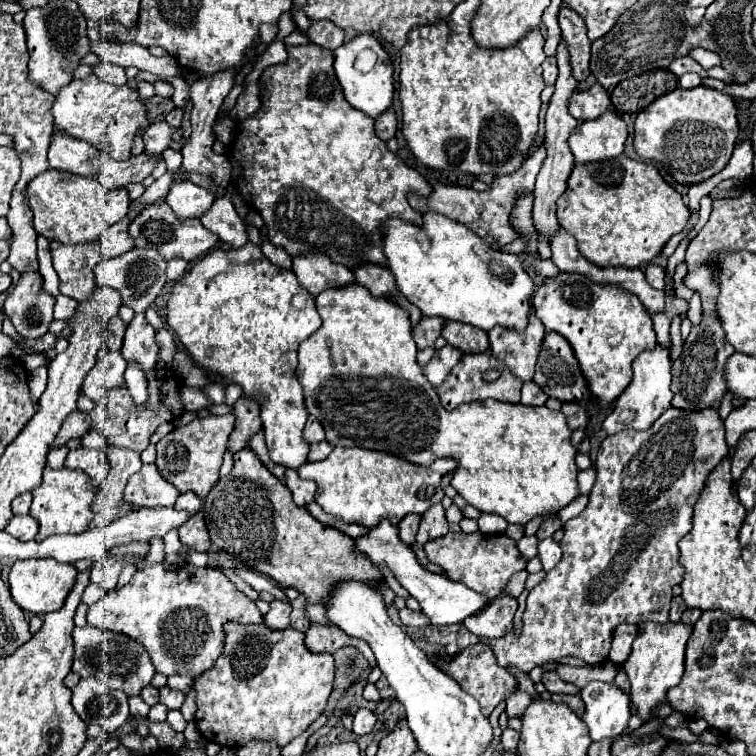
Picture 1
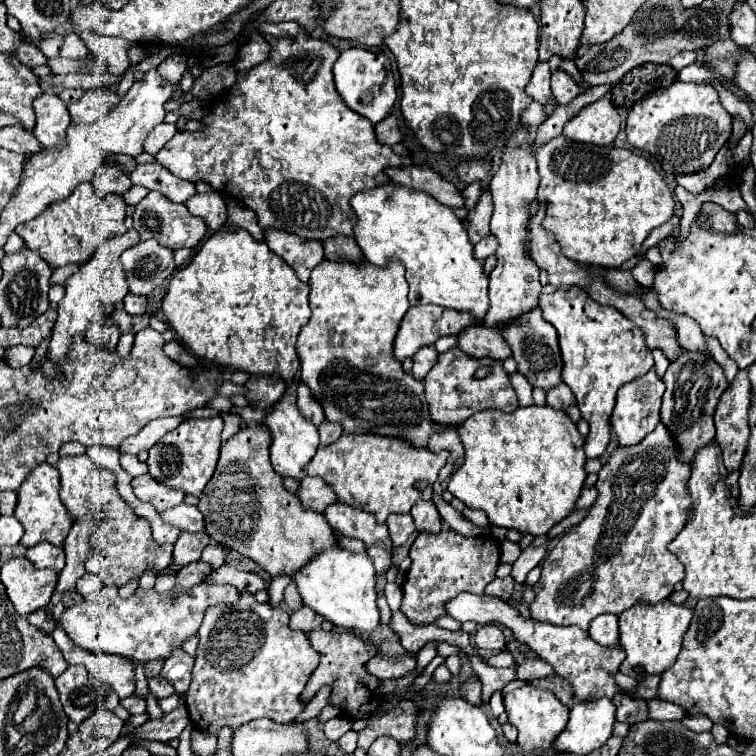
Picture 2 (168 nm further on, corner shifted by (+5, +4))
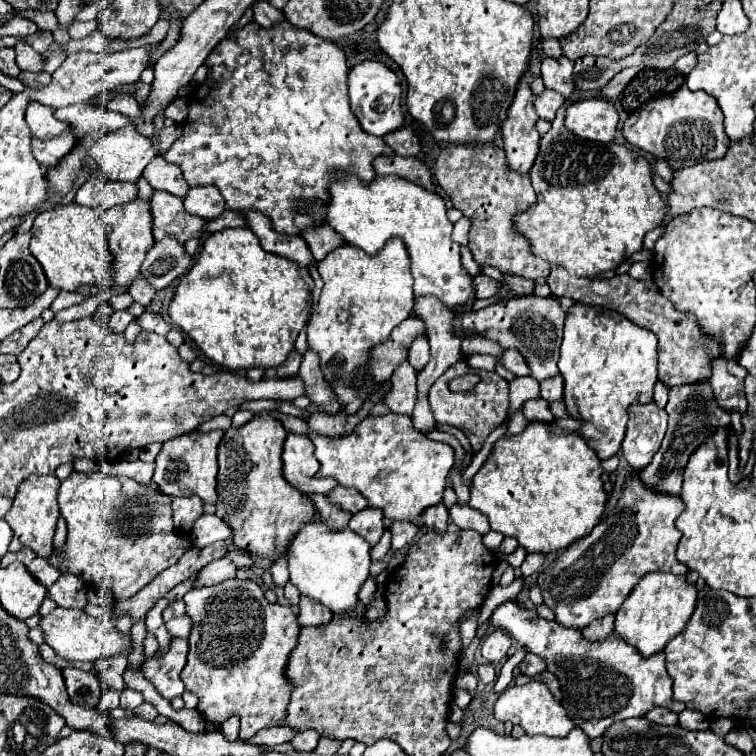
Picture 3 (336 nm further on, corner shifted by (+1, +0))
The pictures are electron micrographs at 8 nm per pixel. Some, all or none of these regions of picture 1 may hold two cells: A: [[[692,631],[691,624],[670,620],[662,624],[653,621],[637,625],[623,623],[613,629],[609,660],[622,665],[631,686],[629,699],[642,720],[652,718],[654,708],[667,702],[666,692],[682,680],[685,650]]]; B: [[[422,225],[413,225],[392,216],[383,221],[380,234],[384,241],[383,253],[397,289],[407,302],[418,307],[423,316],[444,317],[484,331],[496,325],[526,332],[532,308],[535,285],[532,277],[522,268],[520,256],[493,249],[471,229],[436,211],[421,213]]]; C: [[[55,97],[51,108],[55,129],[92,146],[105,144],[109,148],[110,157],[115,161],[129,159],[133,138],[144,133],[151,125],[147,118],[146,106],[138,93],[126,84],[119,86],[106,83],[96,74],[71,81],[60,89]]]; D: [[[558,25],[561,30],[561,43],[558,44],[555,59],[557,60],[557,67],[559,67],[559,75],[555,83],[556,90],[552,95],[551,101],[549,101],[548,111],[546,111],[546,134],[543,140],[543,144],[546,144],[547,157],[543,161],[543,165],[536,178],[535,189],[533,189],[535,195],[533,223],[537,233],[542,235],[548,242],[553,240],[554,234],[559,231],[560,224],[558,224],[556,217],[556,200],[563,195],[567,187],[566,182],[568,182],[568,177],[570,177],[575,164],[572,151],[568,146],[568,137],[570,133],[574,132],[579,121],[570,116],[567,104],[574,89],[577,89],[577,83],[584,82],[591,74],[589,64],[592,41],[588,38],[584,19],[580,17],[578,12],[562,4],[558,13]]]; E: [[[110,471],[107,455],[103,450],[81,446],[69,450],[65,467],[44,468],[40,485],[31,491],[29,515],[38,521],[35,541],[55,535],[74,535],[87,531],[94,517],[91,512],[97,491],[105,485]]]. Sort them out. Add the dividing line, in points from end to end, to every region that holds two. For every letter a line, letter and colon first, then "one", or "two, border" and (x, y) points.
A: two, border (637, 625), (629, 655), (621, 664)
B: one
C: one
D: two, border (561, 42), (564, 44), (568, 54), (571, 74), (577, 82)
E: two, border (65, 465), (67, 468), (81, 471), (96, 491)

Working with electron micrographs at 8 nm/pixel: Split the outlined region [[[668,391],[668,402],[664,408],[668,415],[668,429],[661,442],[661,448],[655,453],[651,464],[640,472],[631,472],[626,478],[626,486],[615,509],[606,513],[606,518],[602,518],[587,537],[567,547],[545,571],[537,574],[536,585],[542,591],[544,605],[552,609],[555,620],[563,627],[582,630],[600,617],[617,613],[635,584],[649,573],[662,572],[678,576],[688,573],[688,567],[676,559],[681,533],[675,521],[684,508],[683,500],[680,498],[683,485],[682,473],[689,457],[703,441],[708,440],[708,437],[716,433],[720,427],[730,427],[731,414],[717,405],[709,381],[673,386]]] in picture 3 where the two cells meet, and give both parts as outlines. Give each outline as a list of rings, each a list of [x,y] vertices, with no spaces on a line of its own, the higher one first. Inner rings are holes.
[[[709,381],[673,386],[668,391],[668,402],[664,408],[668,415],[668,429],[665,438],[661,442],[661,448],[657,450],[651,460],[651,464],[638,472],[638,477],[646,489],[680,496],[683,485],[682,473],[687,466],[689,457],[703,441],[708,440],[708,437],[716,433],[717,429],[730,427],[731,414],[717,405]]]
[[[631,472],[626,478],[625,485],[622,497],[618,500],[615,509],[606,513],[606,518],[602,518],[602,521],[589,532],[587,537],[567,547],[553,563],[548,565],[545,571],[537,574],[536,585],[542,591],[544,605],[552,609],[555,620],[563,627],[582,630],[600,617],[617,613],[635,584],[649,573],[662,572],[678,576],[688,573],[688,567],[676,559],[681,533],[675,521],[683,511],[683,500],[680,496],[646,489],[638,477],[638,472]]]

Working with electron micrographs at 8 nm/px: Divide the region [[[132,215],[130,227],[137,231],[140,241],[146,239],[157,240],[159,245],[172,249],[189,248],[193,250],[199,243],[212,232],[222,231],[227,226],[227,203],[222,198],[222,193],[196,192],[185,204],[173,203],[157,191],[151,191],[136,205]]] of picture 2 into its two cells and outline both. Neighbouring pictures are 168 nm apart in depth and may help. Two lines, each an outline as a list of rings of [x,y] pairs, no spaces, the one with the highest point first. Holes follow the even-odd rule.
[[[151,191],[143,197],[141,202],[136,205],[134,212],[130,219],[130,222],[133,221],[130,223],[130,227],[137,231],[140,241],[153,238],[159,242],[159,245],[172,249],[174,252],[176,249],[182,248],[193,250],[209,235],[205,220],[189,213],[189,209],[184,204],[173,203],[157,191]]]
[[[196,192],[196,195],[184,205],[189,209],[189,213],[205,220],[209,233],[222,231],[227,227],[227,203],[224,202],[222,193]]]

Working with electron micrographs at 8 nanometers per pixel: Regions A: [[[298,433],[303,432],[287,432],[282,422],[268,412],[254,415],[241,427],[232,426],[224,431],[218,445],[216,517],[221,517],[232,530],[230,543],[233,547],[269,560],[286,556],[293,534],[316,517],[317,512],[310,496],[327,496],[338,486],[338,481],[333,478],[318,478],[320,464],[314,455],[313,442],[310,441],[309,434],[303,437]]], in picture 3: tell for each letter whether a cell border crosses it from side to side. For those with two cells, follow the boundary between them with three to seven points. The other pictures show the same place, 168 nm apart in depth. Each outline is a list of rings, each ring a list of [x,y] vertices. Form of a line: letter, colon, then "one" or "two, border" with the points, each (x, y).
A: two, border (288, 432), (284, 438), (281, 453), (281, 471), (284, 478), (294, 488), (309, 496)

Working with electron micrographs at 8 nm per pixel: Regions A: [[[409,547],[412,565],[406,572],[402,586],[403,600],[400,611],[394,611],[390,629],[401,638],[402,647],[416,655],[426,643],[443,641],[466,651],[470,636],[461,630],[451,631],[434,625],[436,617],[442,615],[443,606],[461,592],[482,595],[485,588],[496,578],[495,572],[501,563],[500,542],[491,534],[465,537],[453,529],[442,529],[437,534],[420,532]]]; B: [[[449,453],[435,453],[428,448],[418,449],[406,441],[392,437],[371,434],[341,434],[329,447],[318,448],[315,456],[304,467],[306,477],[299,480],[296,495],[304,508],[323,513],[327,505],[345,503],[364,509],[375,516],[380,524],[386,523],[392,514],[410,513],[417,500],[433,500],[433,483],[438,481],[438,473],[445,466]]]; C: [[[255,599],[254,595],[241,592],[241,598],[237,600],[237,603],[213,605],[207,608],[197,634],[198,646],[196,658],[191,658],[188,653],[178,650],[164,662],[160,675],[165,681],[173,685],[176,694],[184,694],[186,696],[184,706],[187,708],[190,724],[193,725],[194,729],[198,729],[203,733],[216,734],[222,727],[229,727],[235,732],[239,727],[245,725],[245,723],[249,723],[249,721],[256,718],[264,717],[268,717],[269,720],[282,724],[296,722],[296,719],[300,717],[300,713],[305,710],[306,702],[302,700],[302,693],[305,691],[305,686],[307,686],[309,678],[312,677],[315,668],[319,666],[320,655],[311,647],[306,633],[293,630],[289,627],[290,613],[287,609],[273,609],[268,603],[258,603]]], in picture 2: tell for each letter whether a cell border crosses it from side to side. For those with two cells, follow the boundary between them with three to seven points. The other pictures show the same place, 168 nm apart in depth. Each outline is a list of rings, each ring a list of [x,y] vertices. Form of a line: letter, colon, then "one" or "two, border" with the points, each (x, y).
A: two, border (400, 609), (412, 622), (417, 624), (433, 623)
B: two, border (306, 476), (319, 476), (324, 480), (332, 489), (336, 501)
C: two, border (194, 658), (190, 682), (185, 694)

